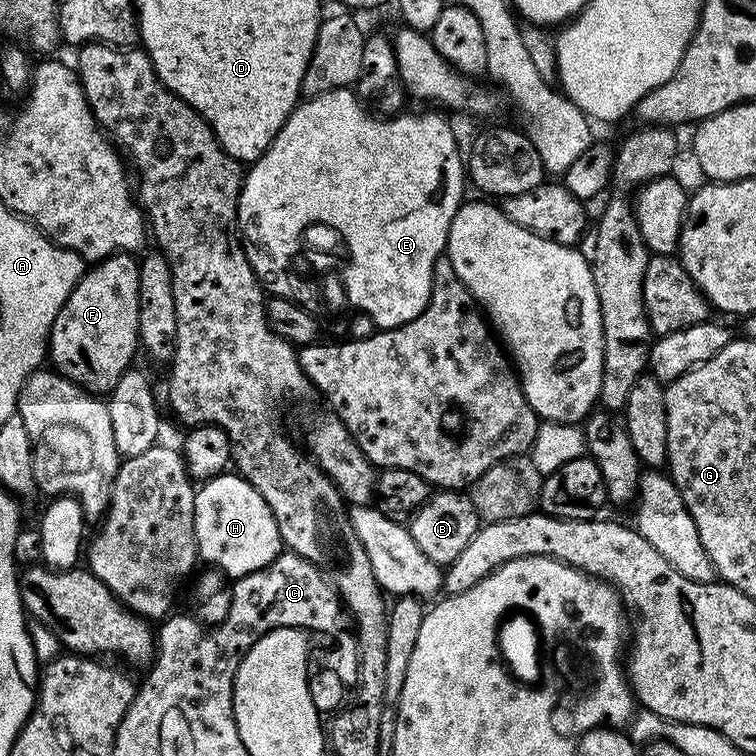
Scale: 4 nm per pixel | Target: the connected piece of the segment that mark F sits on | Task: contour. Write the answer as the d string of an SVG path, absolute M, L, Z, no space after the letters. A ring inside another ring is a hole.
M117 252L116 255L93 263L81 276L76 289L66 298L66 306L58 310L58 318L54 318L52 332L48 335L48 356L51 367L80 385L88 394L108 394L114 386L118 386L118 378L133 367L132 359L140 348L138 334L138 270L140 265L135 255Z

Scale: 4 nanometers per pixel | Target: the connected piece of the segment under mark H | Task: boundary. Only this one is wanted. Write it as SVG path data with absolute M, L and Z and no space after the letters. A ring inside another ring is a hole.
M221 474L205 480L196 488L194 502L194 530L196 531L196 550L201 561L213 569L219 570L225 577L239 578L248 576L254 570L262 570L282 551L278 522L274 522L274 514L270 506L266 506L266 498L250 486L250 482L239 474Z

